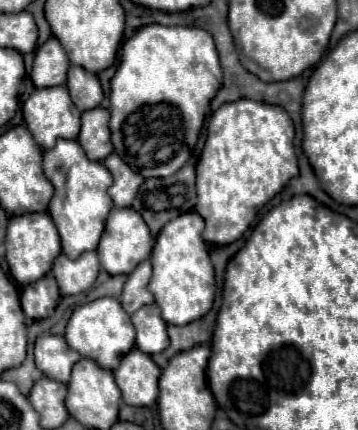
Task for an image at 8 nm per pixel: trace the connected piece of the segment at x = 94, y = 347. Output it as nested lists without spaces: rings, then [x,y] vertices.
[[[101,297],[73,311],[65,327],[65,339],[67,339],[67,345],[79,351],[83,357],[95,359],[99,367],[113,371],[115,367],[119,367],[119,361],[123,359],[123,355],[127,355],[127,351],[135,347],[135,329],[131,325],[129,315],[123,311],[119,299]]]

